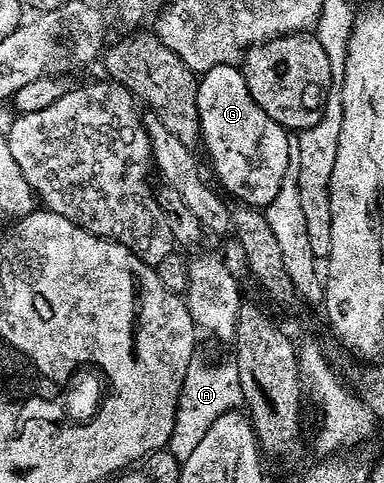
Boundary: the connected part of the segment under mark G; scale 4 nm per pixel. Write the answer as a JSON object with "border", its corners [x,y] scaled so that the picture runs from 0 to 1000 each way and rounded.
{"border":[[[615,133],[557,137],[518,159],[516,244],[526,306],[542,313],[552,356],[573,371],[570,387],[596,408],[604,404],[607,416],[688,435],[734,385],[753,275],[661,211],[635,151]]]}

